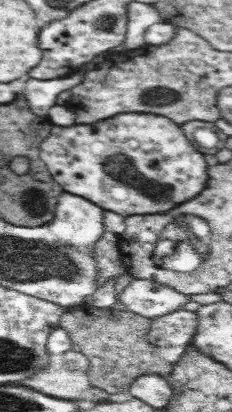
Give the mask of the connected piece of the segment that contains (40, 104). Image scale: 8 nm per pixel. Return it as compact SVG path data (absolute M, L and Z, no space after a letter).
M82 68L68 78L28 80L26 82L26 94L28 94L28 100L30 100L32 108L39 112L40 115L46 114L48 109L56 104L56 96L64 92L68 93L74 86L82 84L88 71L90 70Z

